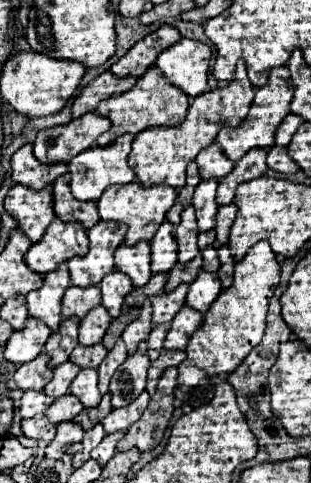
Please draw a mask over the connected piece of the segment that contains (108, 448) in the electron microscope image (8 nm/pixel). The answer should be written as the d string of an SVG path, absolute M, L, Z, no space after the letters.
M125 432L107 434L107 438L105 438L97 448L93 448L91 458L93 458L93 460L97 460L97 464L99 464L99 466L105 466L105 464L113 458L113 454L115 454L115 446L117 446L117 442L119 442L123 436L125 436Z

